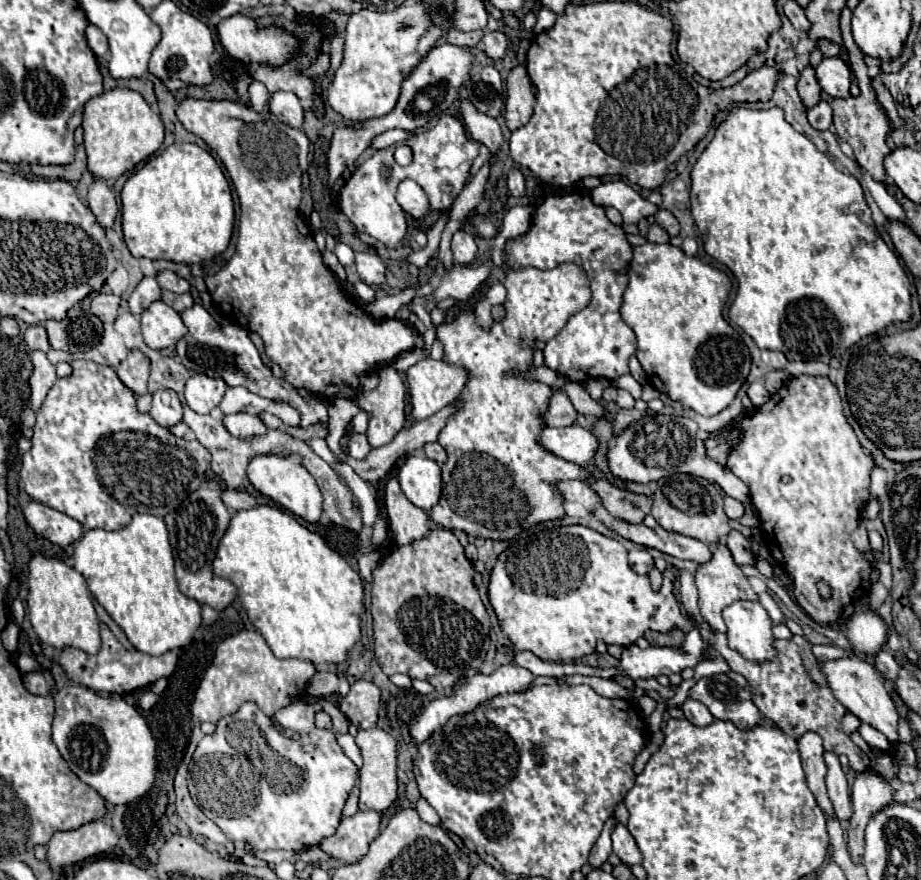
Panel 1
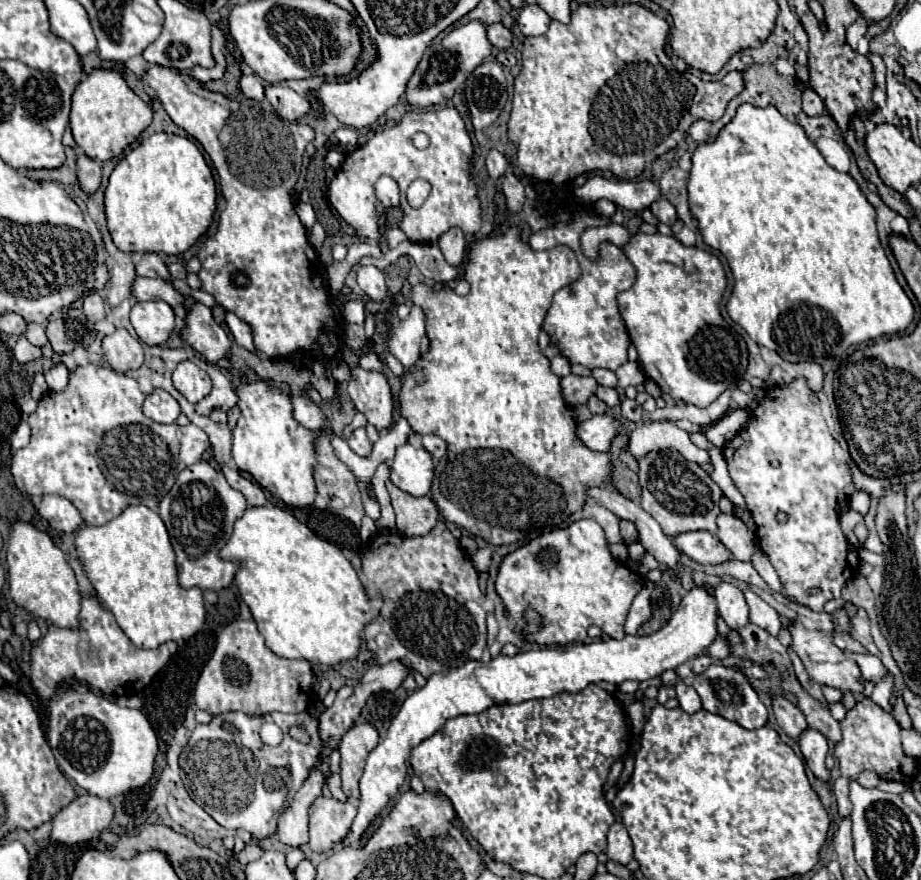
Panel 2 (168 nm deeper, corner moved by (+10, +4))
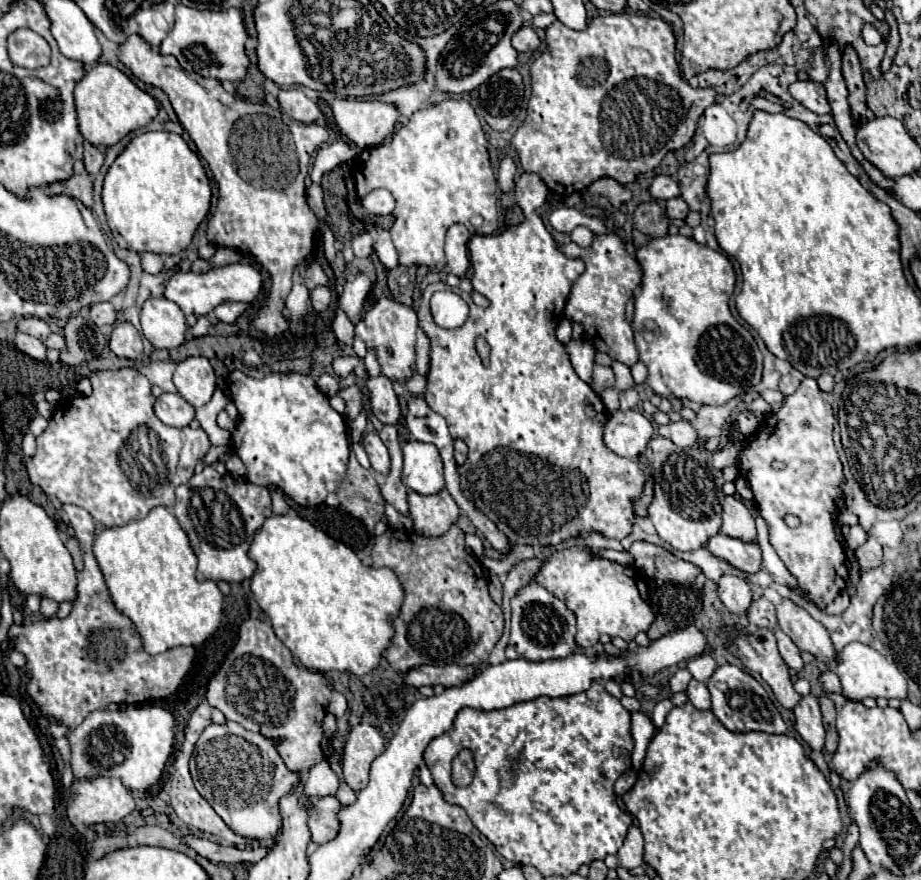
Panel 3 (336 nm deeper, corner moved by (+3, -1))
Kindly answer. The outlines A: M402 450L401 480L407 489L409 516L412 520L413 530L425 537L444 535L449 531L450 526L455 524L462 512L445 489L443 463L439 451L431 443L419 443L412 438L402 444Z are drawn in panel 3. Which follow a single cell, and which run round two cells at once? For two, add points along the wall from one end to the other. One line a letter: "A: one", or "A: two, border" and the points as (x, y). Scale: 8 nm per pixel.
A: two, border (444, 489), (442, 488), (433, 494), (420, 494), (414, 490), (407, 490)

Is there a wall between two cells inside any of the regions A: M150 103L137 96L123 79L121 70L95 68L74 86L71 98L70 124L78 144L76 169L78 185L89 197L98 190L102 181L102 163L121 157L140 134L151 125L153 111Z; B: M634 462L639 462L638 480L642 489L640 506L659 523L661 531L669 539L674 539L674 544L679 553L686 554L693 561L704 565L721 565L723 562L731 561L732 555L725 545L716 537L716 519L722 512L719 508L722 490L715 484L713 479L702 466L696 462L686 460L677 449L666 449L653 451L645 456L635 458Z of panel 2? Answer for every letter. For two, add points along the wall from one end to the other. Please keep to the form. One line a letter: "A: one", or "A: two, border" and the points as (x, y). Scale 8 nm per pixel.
A: two, border (78, 150), (81, 149), (88, 157), (98, 159), (101, 163)
B: two, border (715, 535), (705, 529), (698, 529), (684, 531), (673, 538)

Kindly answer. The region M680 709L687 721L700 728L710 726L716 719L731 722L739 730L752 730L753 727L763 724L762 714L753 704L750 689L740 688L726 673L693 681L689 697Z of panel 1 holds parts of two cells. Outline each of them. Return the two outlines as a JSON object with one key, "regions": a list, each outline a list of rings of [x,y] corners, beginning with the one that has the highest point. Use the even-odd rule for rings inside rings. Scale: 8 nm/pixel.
{"regions":[[[[726,673],[693,681],[688,699],[701,702],[714,718],[731,722],[739,730],[752,730],[763,724],[750,689],[740,688]]],[[[687,699],[680,709],[687,721],[700,728],[710,726],[716,720],[711,712],[709,712],[709,709],[701,704],[701,702],[697,702],[697,700]]]]}

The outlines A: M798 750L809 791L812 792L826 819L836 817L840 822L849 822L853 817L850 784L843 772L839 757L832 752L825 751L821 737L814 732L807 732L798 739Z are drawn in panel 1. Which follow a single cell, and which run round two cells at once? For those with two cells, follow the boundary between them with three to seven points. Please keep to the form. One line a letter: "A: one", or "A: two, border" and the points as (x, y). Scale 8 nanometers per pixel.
A: two, border (826, 751), (823, 754), (827, 771), (824, 781), (826, 794), (836, 816)

